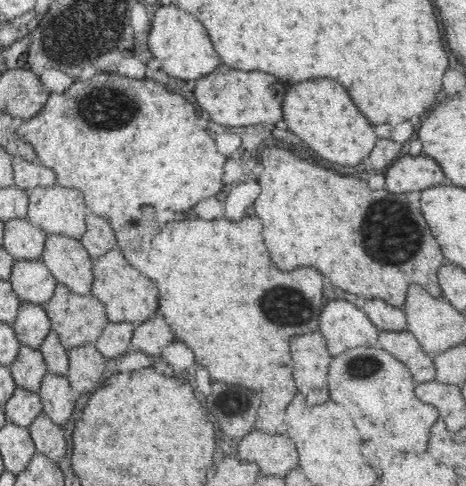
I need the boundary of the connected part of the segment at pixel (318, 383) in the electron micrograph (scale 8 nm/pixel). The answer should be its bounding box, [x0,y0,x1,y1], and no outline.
[290,332,332,404]

